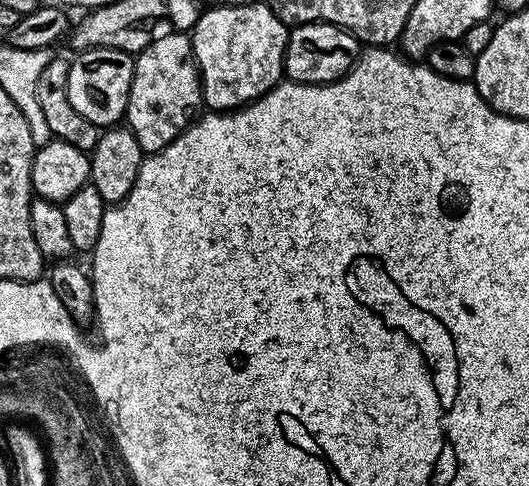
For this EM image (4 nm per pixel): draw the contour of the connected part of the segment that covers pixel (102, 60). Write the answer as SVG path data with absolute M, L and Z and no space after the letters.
M98 47L77 52L75 56L71 58L68 76L68 94L74 111L97 127L112 127L123 122L128 112L130 83L136 66L133 54Z

